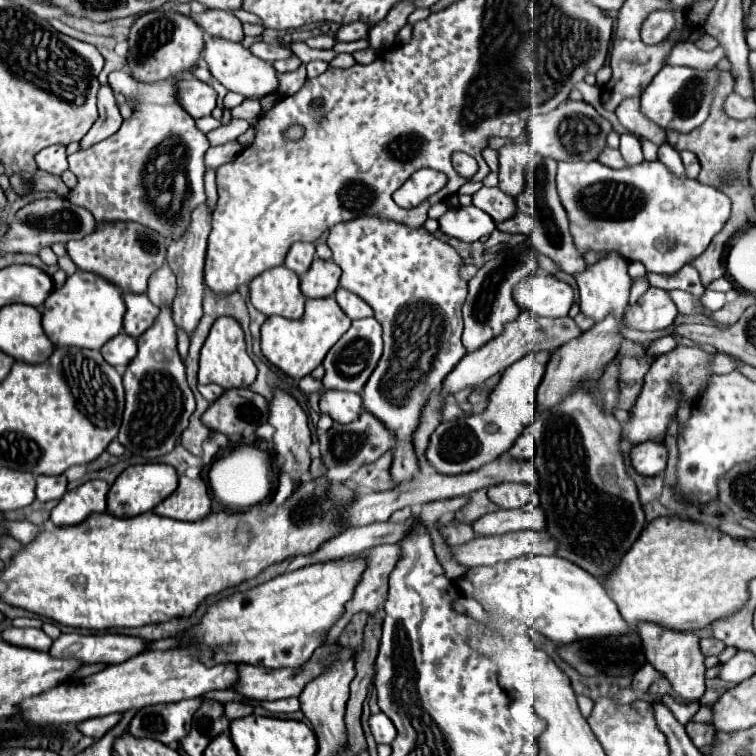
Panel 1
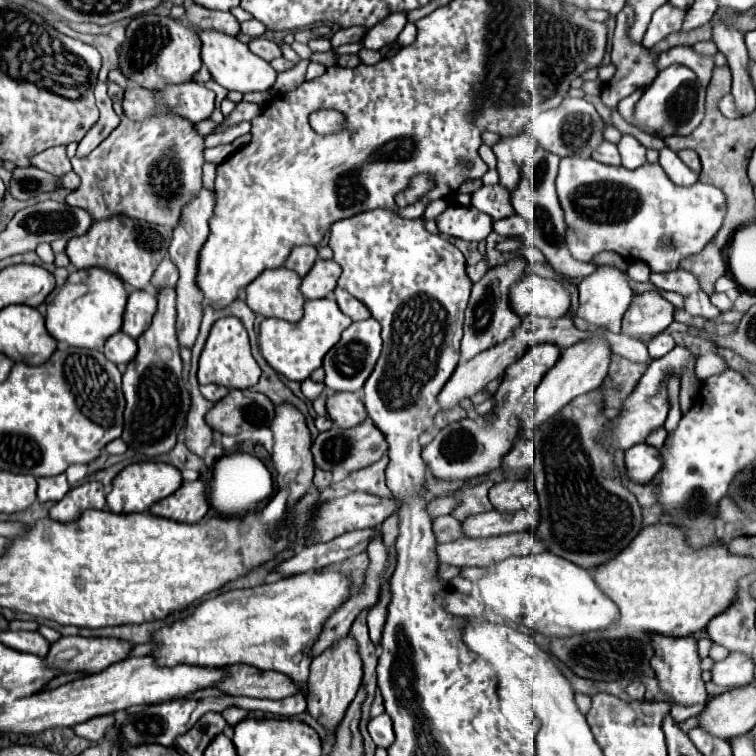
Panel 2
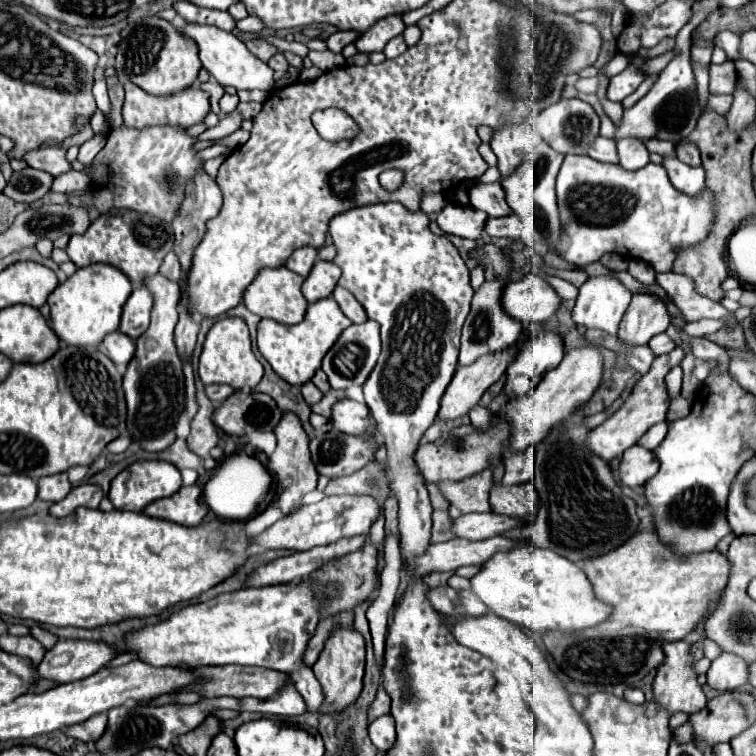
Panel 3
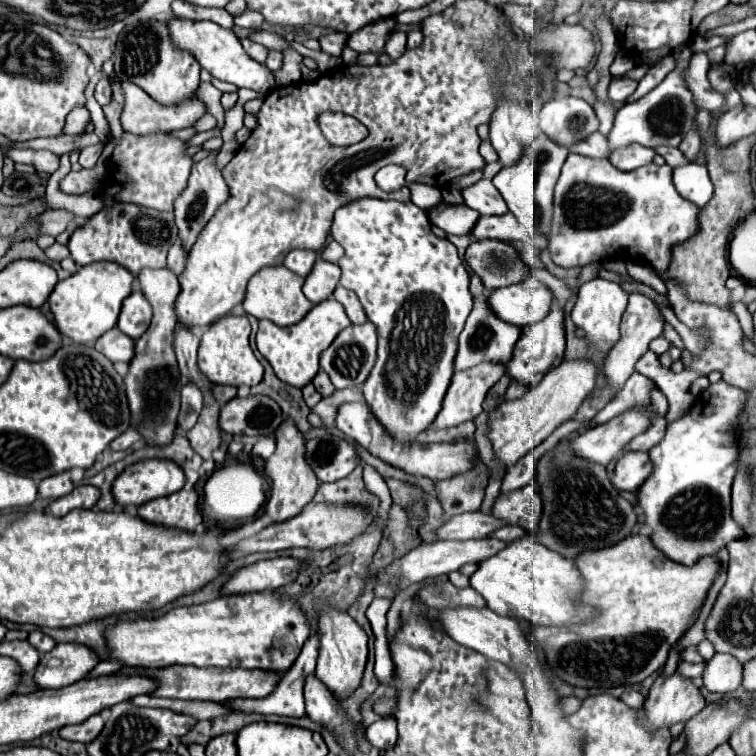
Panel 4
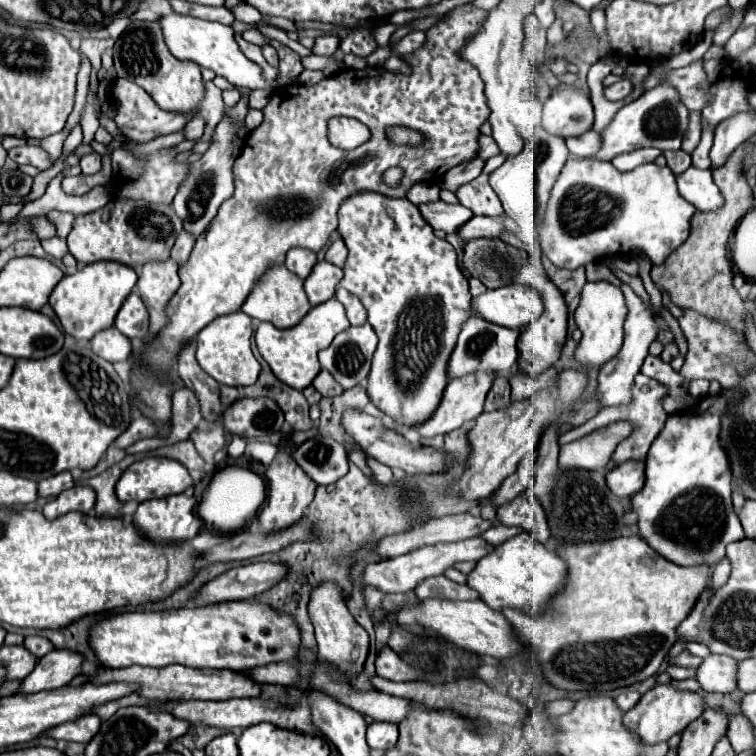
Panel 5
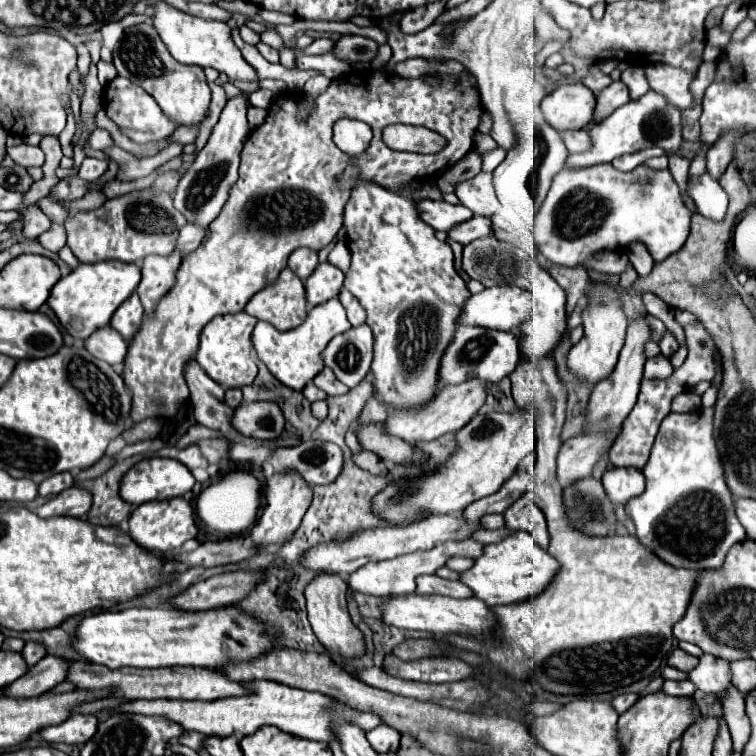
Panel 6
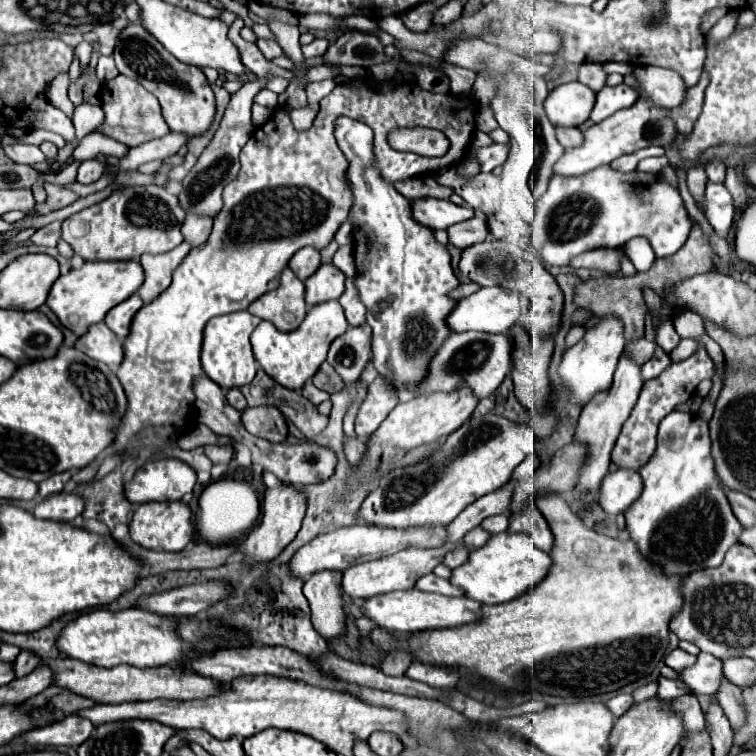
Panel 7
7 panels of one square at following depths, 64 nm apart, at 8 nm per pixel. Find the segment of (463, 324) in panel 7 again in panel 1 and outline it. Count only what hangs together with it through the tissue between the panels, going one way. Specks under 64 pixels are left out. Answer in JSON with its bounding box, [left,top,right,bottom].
[514,272,574,318]

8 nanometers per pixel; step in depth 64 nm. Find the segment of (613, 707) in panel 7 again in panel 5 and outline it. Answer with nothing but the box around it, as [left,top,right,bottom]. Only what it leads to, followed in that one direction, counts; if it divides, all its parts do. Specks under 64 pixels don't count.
[616,692,640,712]

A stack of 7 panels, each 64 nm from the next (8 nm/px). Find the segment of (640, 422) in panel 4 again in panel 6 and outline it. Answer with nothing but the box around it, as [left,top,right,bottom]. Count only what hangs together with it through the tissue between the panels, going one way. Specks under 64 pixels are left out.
[556,434,612,488]

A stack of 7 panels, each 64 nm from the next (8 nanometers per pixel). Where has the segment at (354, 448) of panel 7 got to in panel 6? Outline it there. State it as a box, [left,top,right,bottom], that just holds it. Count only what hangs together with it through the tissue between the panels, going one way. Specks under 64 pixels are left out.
[352,448,386,474]

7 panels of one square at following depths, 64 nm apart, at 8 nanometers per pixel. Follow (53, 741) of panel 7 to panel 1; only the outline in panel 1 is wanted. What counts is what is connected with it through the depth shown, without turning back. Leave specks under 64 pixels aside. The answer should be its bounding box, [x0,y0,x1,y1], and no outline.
[78,714,120,740]

